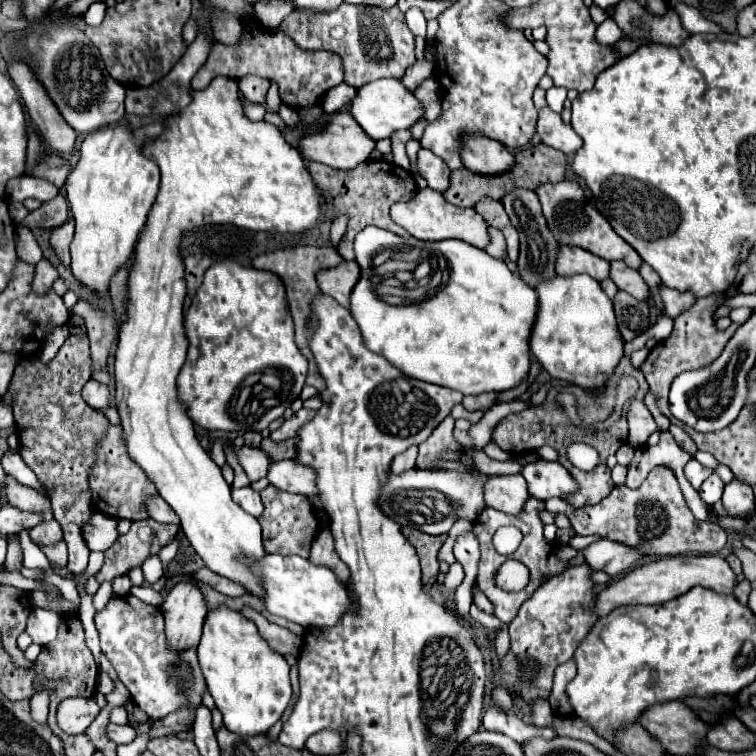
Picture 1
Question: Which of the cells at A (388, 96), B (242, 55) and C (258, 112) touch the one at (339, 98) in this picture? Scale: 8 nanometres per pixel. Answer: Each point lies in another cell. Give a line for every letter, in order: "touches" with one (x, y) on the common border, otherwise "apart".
A: touches (353, 97)
B: touches (328, 90)
C: apart

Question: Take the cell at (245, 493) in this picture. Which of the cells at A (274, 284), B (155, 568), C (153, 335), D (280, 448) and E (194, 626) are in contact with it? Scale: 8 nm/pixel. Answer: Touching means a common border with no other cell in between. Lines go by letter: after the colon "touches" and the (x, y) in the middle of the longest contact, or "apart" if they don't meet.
A: apart
B: apart
C: touches (240, 506)
D: apart
E: apart

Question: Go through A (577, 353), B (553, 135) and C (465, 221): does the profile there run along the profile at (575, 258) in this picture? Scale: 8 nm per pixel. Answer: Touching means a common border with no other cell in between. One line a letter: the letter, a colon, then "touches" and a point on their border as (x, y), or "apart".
A: touches (580, 274)
B: apart
C: apart

